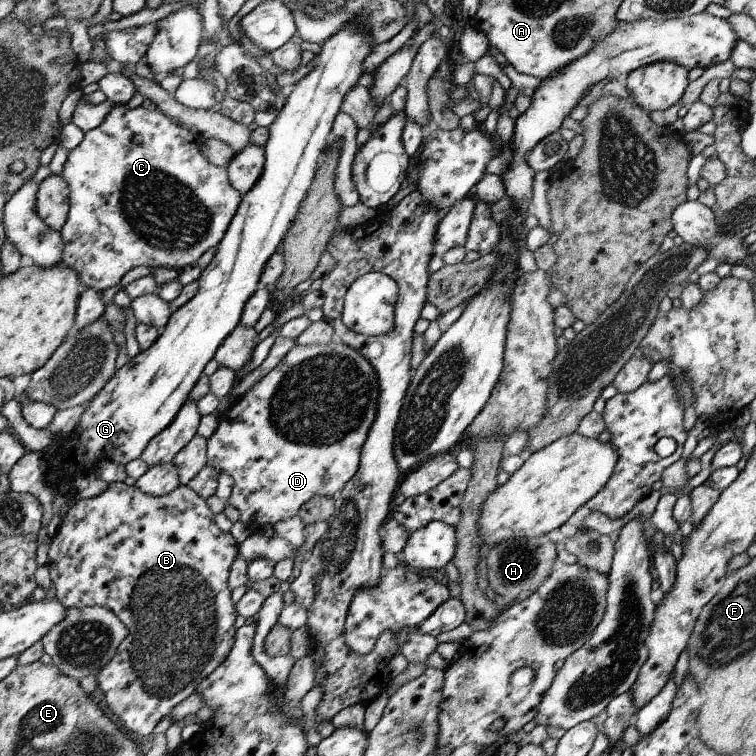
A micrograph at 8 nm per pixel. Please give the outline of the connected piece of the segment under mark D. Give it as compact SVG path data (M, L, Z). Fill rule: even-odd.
M333 340L328 345L294 346L284 359L274 370L268 372L252 390L248 390L242 398L234 399L227 410L218 415L220 424L216 432L207 440L207 465L218 471L225 472L234 479L232 494L227 500L227 504L238 510L240 520L251 529L252 533L261 532L263 527L293 518L298 515L299 510L317 495L333 497L342 491L348 482L354 478L354 474L360 468L360 456L362 456L362 446L368 438L370 426L376 420L378 414L378 400L380 396L380 386L378 386L378 374L372 364L360 355L354 348L343 344L341 341Z

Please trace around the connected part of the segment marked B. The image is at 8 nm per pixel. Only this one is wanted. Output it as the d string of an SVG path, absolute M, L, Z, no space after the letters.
M122 482L109 483L108 488L98 496L76 500L75 504L62 517L58 532L51 539L46 566L54 584L54 590L56 590L55 598L58 598L66 608L78 609L97 605L111 609L118 616L120 622L128 628L128 636L118 646L118 652L98 674L97 686L104 692L104 700L110 710L124 722L124 726L128 730L140 736L152 734L154 726L164 716L168 716L176 704L186 700L198 688L200 682L204 681L204 678L210 676L218 666L223 665L227 661L228 654L231 653L234 632L236 632L234 620L236 620L237 611L234 610L234 604L230 600L228 582L230 581L231 566L234 564L236 556L239 555L239 544L228 531L220 530L216 525L215 512L208 507L206 500L187 485L179 485L174 492L170 492L166 496L150 496L150 494L144 494L138 487L127 486Z

